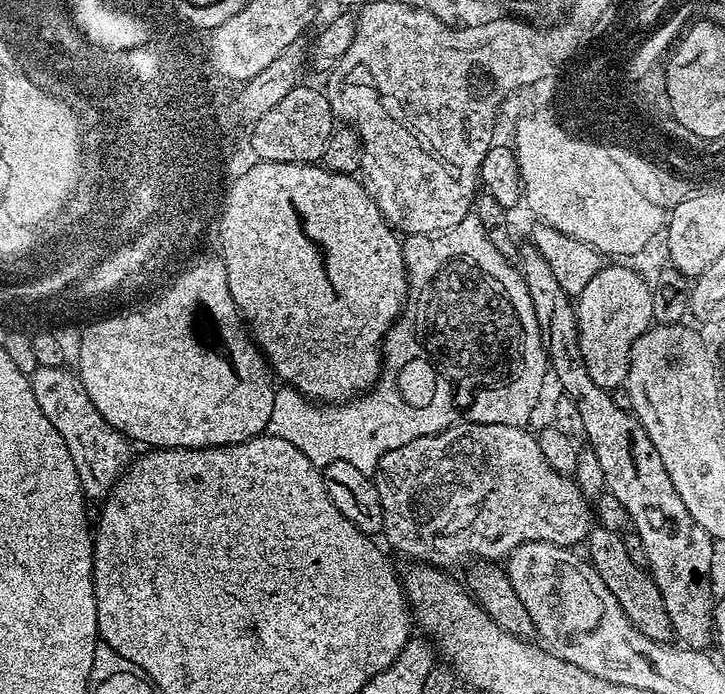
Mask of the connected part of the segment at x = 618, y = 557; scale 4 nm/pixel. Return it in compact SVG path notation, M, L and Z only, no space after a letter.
M593 527L586 541L587 559L592 561L592 568L598 570L602 582L606 582L606 590L610 590L614 598L618 598L618 606L622 606L630 622L634 622L634 626L638 626L642 634L646 634L651 640L671 641L674 635L662 594L649 573L631 560L629 545L624 544L623 539L625 537L614 530Z

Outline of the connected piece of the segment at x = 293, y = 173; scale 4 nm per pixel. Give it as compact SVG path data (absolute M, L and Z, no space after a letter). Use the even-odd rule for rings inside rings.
M264 162L232 188L232 230L215 245L226 266L230 293L235 293L238 310L275 379L285 380L292 387L289 389L312 402L347 402L367 393L377 383L375 380L382 376L384 335L399 318L408 293L408 272L404 268L401 241L384 220L371 191L356 180L359 179L355 175L333 174L315 164L282 166L281 163ZM300 184L308 184L308 200L312 203L308 212L310 227L307 224L304 232L318 244L312 254L318 260L312 280L320 283L320 287L315 292L300 292L300 300L296 300L296 270L293 266L300 245L296 241L296 230L302 224L290 213L272 206L271 200L282 203L284 198L280 193L296 192Z

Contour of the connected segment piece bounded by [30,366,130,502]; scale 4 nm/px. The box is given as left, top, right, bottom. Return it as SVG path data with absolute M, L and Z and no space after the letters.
M37 366L30 373L30 379L34 398L38 398L38 406L42 406L42 414L46 414L46 418L50 418L50 426L62 434L62 442L66 442L66 450L70 450L70 458L74 458L85 497L89 501L103 501L130 463L129 441L123 432L112 428L110 422L94 410L94 402L90 402L90 394L86 394L75 371Z

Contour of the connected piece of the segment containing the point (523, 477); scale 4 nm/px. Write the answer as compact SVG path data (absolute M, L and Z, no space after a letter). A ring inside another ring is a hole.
M461 422L451 424L450 427L438 434L414 438L414 442L406 442L402 446L398 446L398 450L390 450L382 459L376 462L376 471L374 473L378 498L382 502L382 514L384 515L383 539L388 539L388 544L394 551L409 556L409 561L430 564L434 568L443 568L445 570L452 570L455 564L460 564L463 560L468 562L473 558L477 561L503 561L519 544L526 541L548 541L551 544L564 544L564 532L560 530L562 528L562 518L558 522L554 516L550 516L552 514L550 500L566 500L570 496L577 496L582 491L581 485L579 483L575 484L575 479L569 478L552 467L543 457L539 439L533 433L531 436L530 433L524 431L528 430L521 426Z

